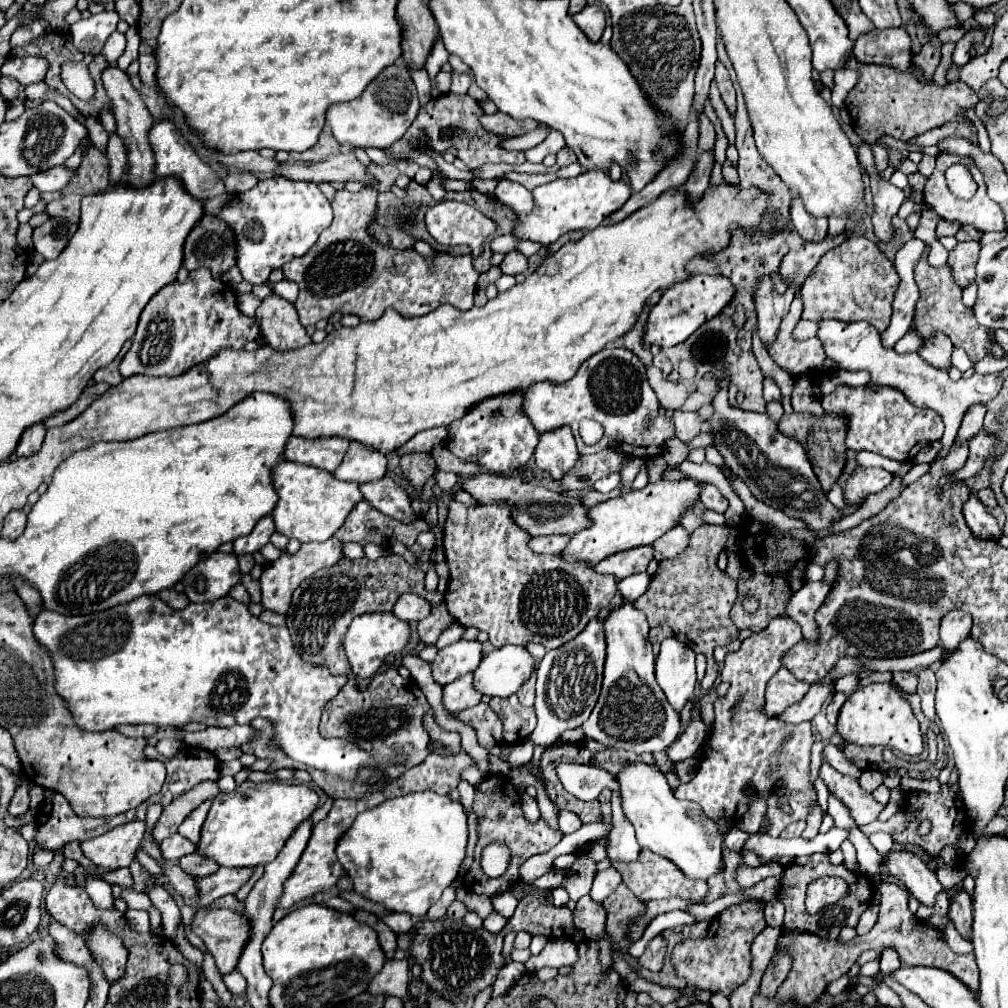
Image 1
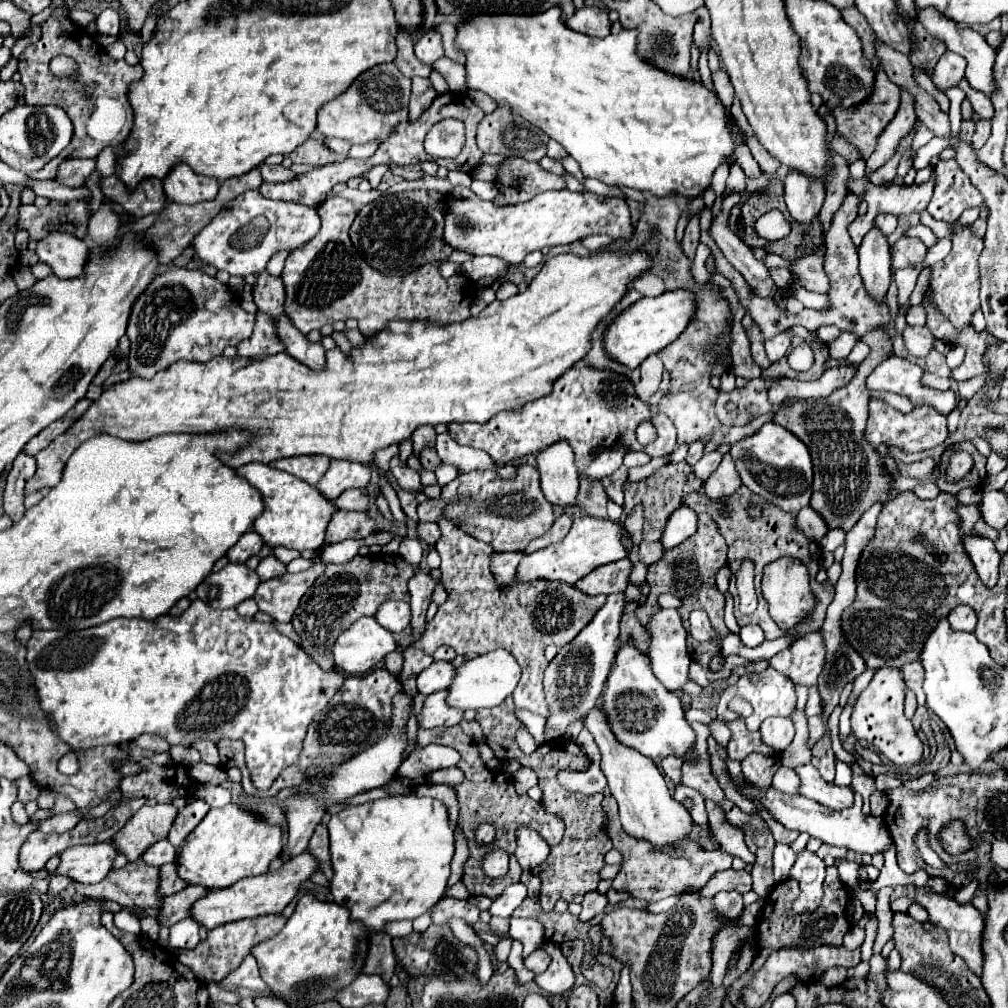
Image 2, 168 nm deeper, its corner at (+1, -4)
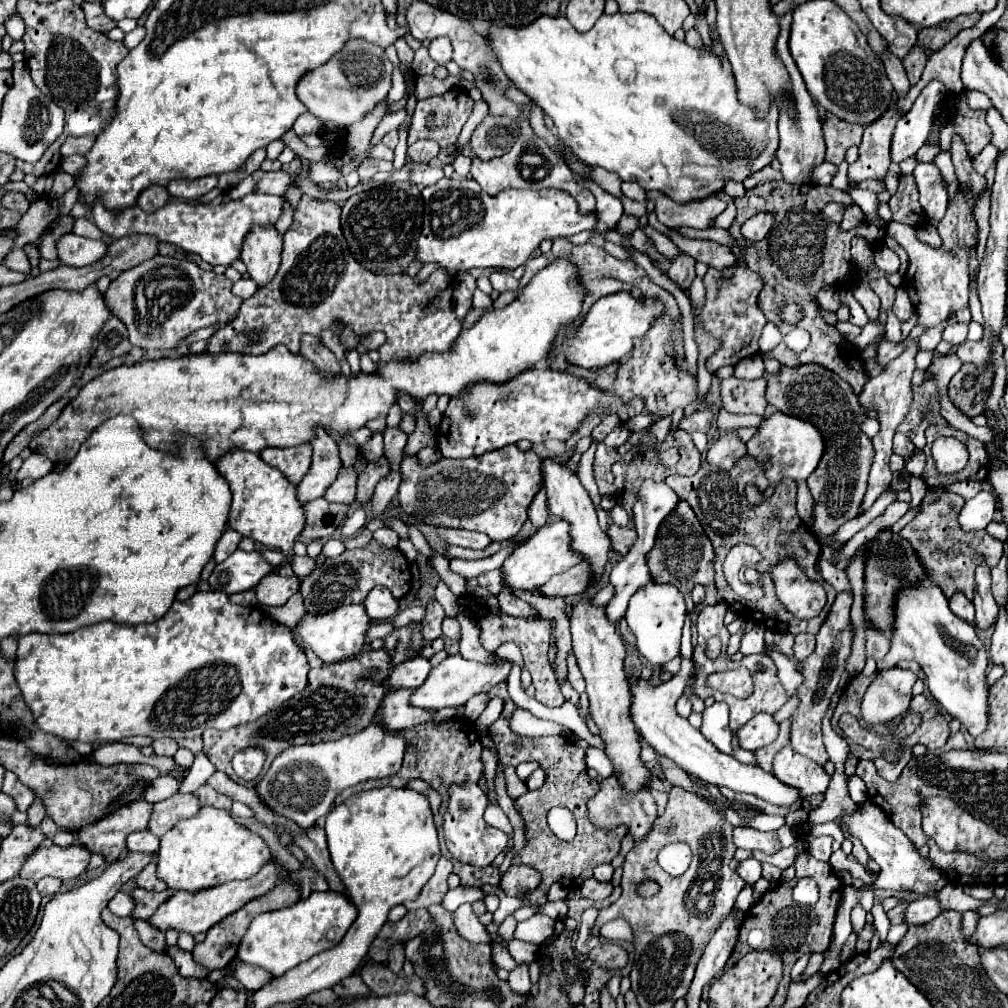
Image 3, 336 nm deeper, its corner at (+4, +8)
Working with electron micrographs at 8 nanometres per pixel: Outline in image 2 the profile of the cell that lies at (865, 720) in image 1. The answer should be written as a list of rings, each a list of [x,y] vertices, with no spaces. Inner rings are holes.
[[[898,668],[876,670],[872,682],[856,700],[850,720],[852,720],[854,736],[858,740],[872,744],[876,750],[880,750],[894,764],[900,764],[900,766],[908,764],[910,766],[910,764],[920,762],[924,744],[918,738],[912,722],[904,716],[904,690],[906,690],[906,684],[904,684],[904,678]]]

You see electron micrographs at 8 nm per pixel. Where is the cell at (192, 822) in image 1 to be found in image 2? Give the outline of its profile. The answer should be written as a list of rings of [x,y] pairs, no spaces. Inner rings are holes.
[[[192,800],[190,804],[186,804],[180,812],[178,812],[178,818],[174,820],[174,826],[170,830],[170,836],[168,840],[180,848],[180,844],[184,842],[184,838],[200,824],[200,820],[208,814],[210,810],[210,804],[204,802],[204,800]]]

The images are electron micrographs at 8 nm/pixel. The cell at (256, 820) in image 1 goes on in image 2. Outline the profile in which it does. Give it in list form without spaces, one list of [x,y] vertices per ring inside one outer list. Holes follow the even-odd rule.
[[[230,802],[224,808],[212,808],[202,822],[184,840],[178,852],[178,874],[190,882],[210,890],[226,888],[240,878],[260,876],[268,872],[268,866],[282,852],[282,826],[268,824],[260,814],[240,808]]]

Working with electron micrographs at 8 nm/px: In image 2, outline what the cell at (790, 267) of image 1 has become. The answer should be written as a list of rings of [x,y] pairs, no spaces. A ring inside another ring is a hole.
[[[932,176],[928,182],[920,184],[920,186],[918,186],[918,184],[913,184],[910,187],[906,185],[897,186],[894,184],[887,188],[874,186],[870,180],[864,180],[864,178],[849,178],[847,184],[848,193],[862,196],[868,204],[868,210],[866,214],[862,216],[862,220],[854,220],[854,222],[848,226],[848,233],[852,236],[854,244],[860,246],[864,234],[874,226],[876,216],[882,214],[882,212],[892,212],[892,214],[912,214],[912,212],[918,212],[918,214],[920,214],[920,212],[924,212],[926,206],[928,206],[928,202],[930,202],[930,198],[932,198],[932,186],[934,186],[934,176]]]

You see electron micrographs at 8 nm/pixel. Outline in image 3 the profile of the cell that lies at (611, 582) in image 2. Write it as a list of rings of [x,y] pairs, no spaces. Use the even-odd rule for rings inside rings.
[[[577,564],[563,574],[553,576],[539,588],[545,598],[577,598],[587,588],[587,564]]]

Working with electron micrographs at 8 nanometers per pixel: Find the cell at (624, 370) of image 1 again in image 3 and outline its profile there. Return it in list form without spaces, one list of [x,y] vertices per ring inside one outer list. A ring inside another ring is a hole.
[[[531,368],[503,384],[477,382],[449,400],[437,430],[437,450],[445,458],[469,458],[519,440],[539,444],[555,438],[565,442],[597,404],[621,406],[621,400],[595,390],[583,378],[551,368]],[[467,412],[473,412],[473,418]]]

